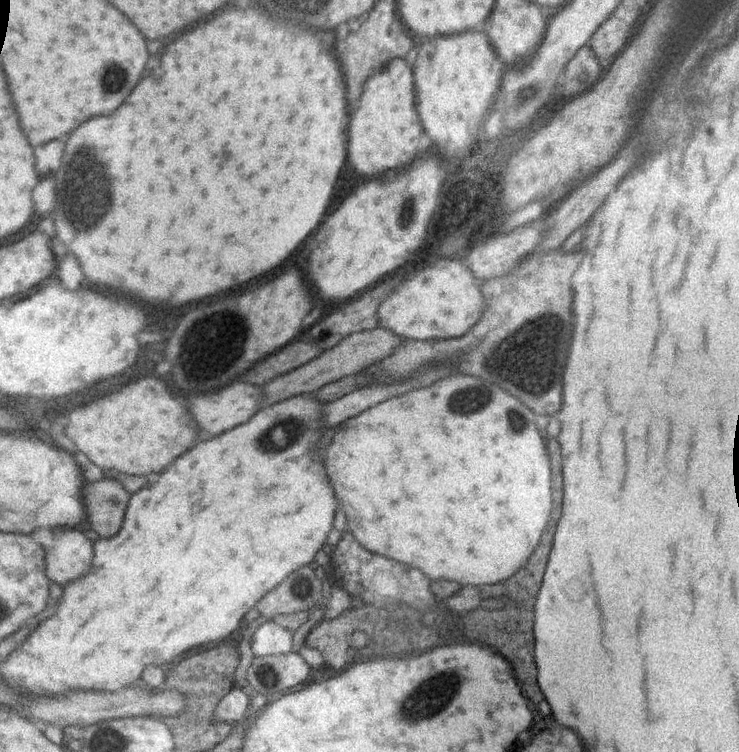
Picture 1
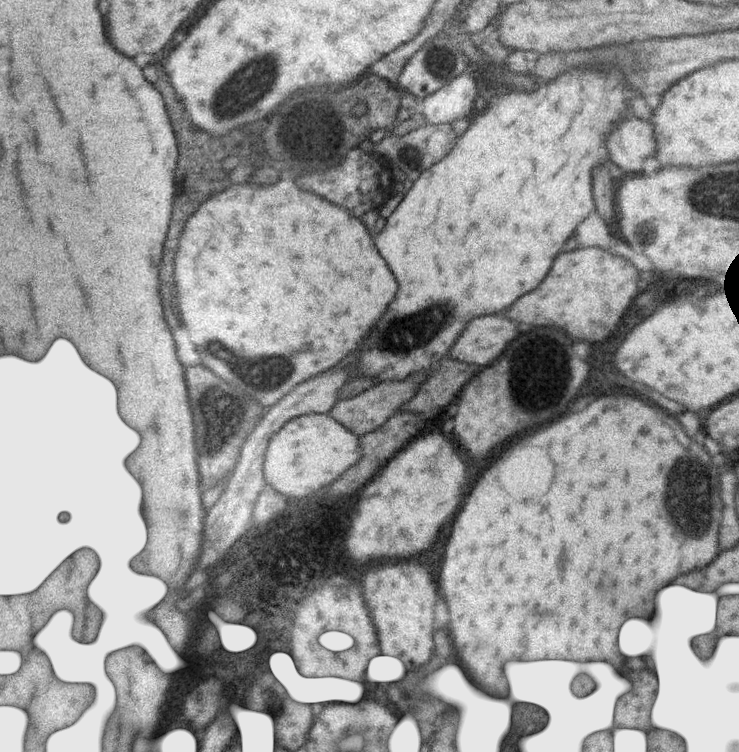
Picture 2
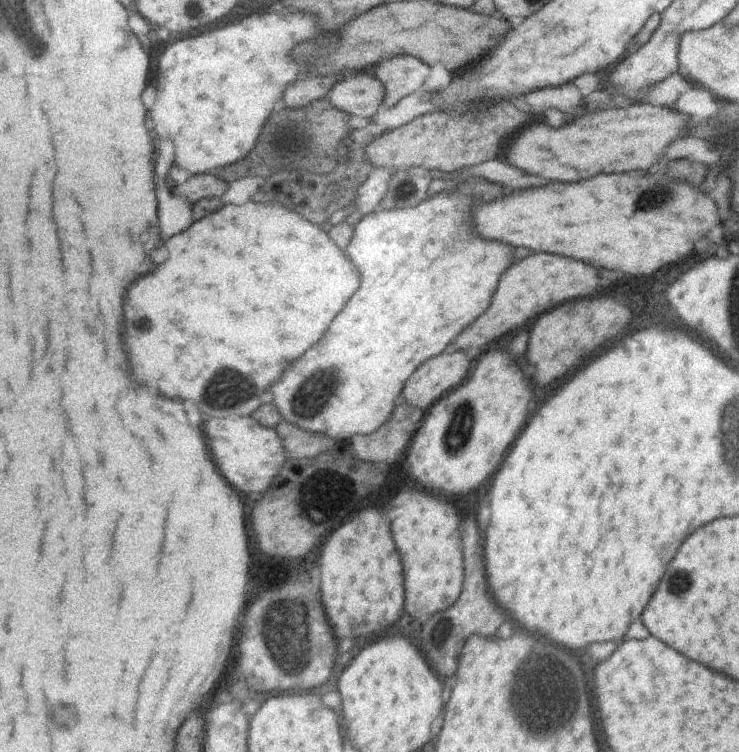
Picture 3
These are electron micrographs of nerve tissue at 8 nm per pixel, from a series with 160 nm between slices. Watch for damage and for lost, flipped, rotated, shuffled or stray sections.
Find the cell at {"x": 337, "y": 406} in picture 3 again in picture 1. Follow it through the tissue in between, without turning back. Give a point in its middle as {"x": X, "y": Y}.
{"x": 231, "y": 518}

